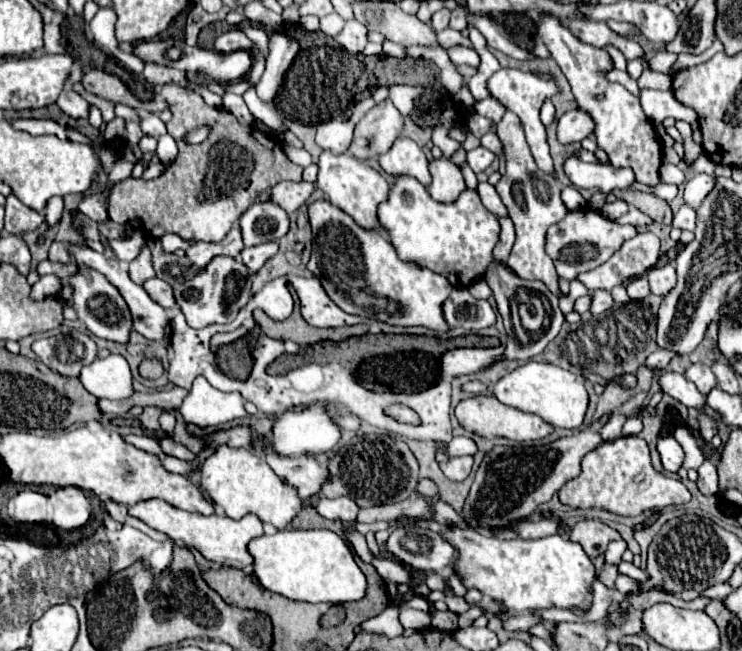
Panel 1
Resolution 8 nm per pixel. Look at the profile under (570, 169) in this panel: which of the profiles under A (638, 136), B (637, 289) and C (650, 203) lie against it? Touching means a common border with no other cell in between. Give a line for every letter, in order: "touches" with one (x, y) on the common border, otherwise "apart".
A: touches (627, 168)
B: apart
C: touches (620, 188)

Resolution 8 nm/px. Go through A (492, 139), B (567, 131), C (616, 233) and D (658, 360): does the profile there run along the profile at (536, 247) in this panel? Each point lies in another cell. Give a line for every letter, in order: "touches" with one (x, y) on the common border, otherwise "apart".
A: touches (501, 142)
B: apart
C: touches (546, 242)
D: apart

